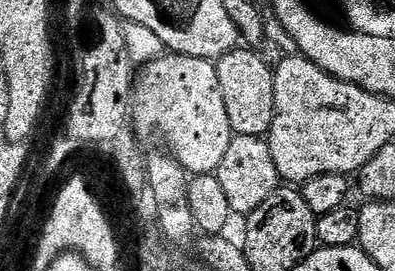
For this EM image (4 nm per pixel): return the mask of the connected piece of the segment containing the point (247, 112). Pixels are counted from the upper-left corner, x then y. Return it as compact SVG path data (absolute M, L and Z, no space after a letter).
M245 46L216 61L219 86L223 86L223 98L227 102L227 118L231 118L234 133L239 136L268 137L275 118L275 82L270 61Z

